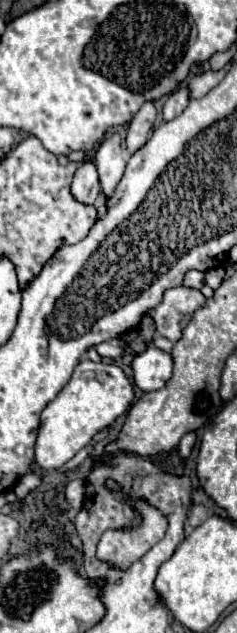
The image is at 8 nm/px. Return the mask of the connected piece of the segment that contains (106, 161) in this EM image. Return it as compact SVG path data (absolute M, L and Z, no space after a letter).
M112 135L102 141L102 145L96 151L96 167L100 175L100 205L98 205L98 217L102 219L106 215L106 199L112 197L118 181L124 173L124 151L120 147L120 135Z

